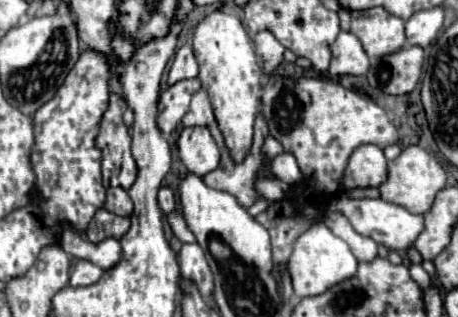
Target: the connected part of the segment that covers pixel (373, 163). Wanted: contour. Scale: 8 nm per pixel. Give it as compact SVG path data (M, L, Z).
M361 145L349 157L341 187L379 187L381 183L385 183L387 175L389 171L383 151L377 145Z

